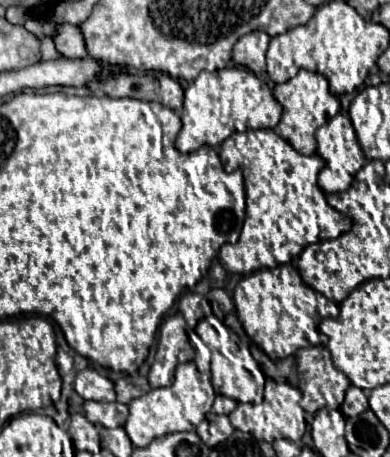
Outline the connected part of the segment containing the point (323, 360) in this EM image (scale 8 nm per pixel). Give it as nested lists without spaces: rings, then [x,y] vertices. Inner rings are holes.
[[[322,345],[309,346],[301,348],[296,353],[297,373],[299,378],[298,388],[301,391],[302,398],[300,406],[308,413],[315,413],[321,408],[338,409],[344,394],[350,386],[350,380],[334,368],[330,352]]]

